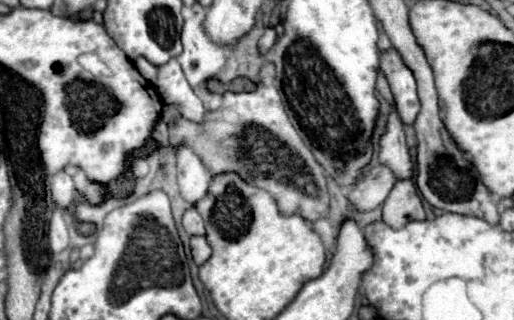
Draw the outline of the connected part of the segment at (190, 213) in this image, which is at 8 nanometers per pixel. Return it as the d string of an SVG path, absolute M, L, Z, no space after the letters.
M189 208L183 216L183 228L189 236L205 236L205 226L203 226L203 218L199 216L199 212L195 208Z

